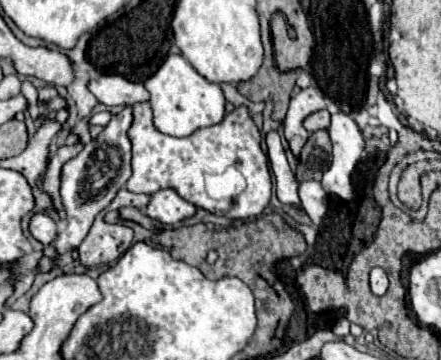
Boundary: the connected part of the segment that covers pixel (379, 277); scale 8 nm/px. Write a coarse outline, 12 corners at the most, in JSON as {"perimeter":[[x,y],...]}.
{"perimeter":[[371,270],[371,290],[385,294],[385,272]]}

